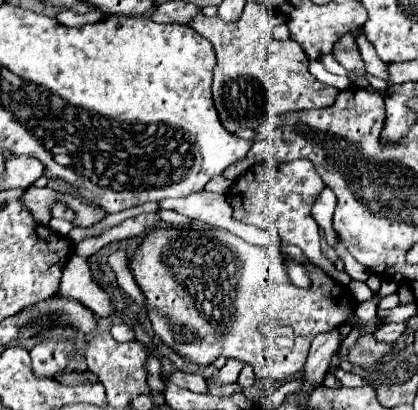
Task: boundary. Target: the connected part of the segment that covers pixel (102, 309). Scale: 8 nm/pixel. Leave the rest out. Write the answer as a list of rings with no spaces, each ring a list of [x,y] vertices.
[[[72,255],[62,271],[62,281],[56,297],[68,297],[84,307],[92,309],[98,317],[112,317],[114,307],[108,295],[92,281],[90,265],[86,257]]]

